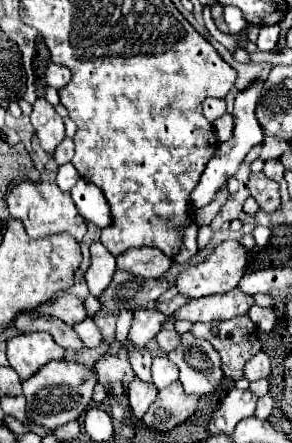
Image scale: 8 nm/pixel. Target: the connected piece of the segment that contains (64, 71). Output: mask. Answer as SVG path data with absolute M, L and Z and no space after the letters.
M49 62L49 66L47 66L47 84L49 84L49 86L53 86L53 88L63 88L63 86L69 84L69 80L71 80L69 68Z

